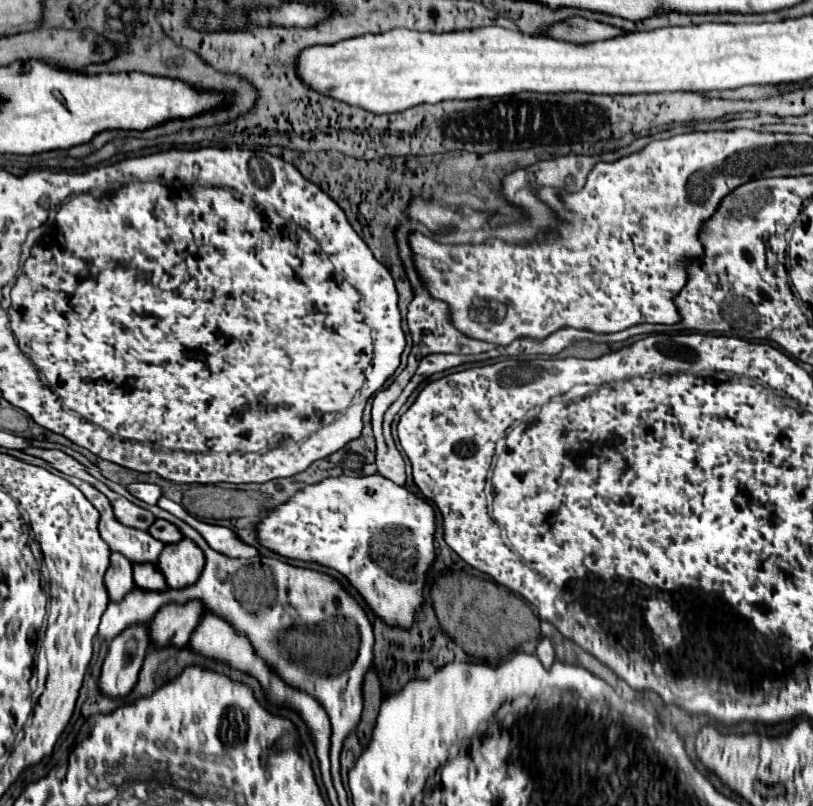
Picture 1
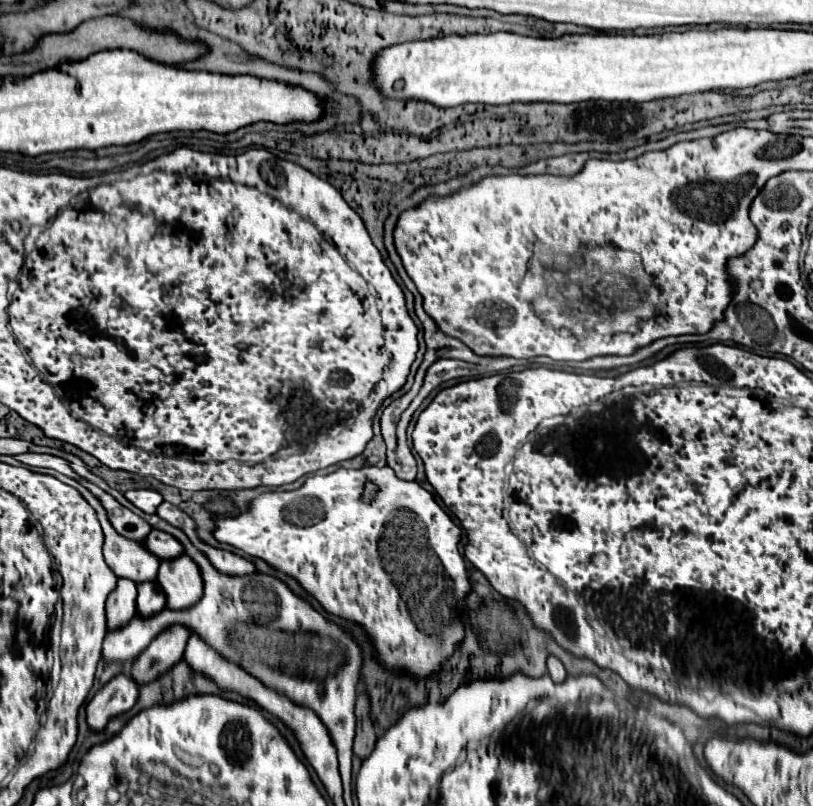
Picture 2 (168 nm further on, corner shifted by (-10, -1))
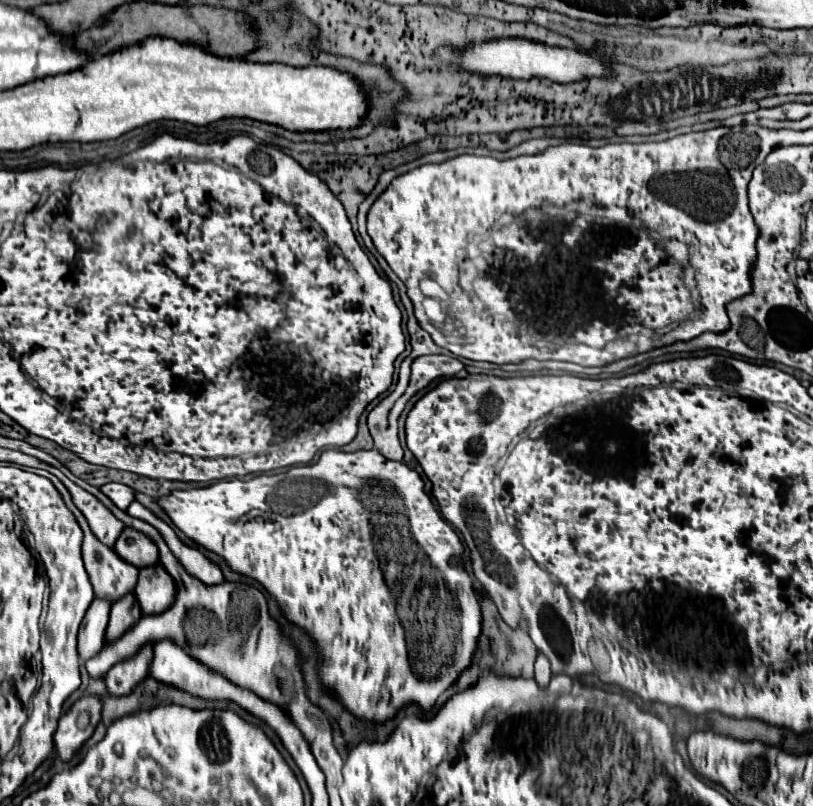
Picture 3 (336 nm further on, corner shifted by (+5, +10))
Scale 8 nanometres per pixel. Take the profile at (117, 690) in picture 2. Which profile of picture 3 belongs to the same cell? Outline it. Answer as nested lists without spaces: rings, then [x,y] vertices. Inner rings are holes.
[[[96,694],[82,696],[62,718],[54,734],[54,742],[62,760],[70,760],[72,754],[92,736],[102,712],[102,698]]]

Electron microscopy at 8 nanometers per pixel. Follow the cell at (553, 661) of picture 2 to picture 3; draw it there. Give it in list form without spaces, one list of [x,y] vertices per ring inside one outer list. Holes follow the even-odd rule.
[[[538,654],[538,658],[536,658],[536,682],[540,684],[540,686],[548,686],[548,682],[550,682],[550,678],[552,678],[552,670],[550,670],[550,662],[548,662],[548,658],[544,656],[544,654]]]

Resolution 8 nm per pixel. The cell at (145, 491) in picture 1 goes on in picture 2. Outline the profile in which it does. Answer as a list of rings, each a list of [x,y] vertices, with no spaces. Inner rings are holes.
[[[131,489],[125,491],[125,497],[143,513],[155,513],[155,509],[163,503],[163,497],[153,489]]]

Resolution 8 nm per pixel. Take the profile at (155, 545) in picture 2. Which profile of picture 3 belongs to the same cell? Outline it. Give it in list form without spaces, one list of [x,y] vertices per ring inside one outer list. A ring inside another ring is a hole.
[[[124,528],[120,538],[114,544],[114,550],[118,552],[120,558],[128,560],[130,564],[144,568],[144,566],[152,566],[158,562],[158,548],[156,544],[152,544],[152,540],[148,540],[148,536],[144,536],[142,532],[136,532],[134,528]]]

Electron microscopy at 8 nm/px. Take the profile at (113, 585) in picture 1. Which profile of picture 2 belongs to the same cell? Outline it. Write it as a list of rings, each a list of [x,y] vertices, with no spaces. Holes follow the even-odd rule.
[[[119,579],[105,607],[107,631],[121,629],[135,617],[135,599],[137,599],[137,585],[127,583],[127,579]]]

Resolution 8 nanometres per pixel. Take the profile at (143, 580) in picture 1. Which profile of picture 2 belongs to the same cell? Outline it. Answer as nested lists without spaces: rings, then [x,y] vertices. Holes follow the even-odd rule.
[[[141,583],[137,585],[137,591],[139,591],[137,595],[137,615],[139,617],[155,615],[165,609],[165,599],[157,583]]]

